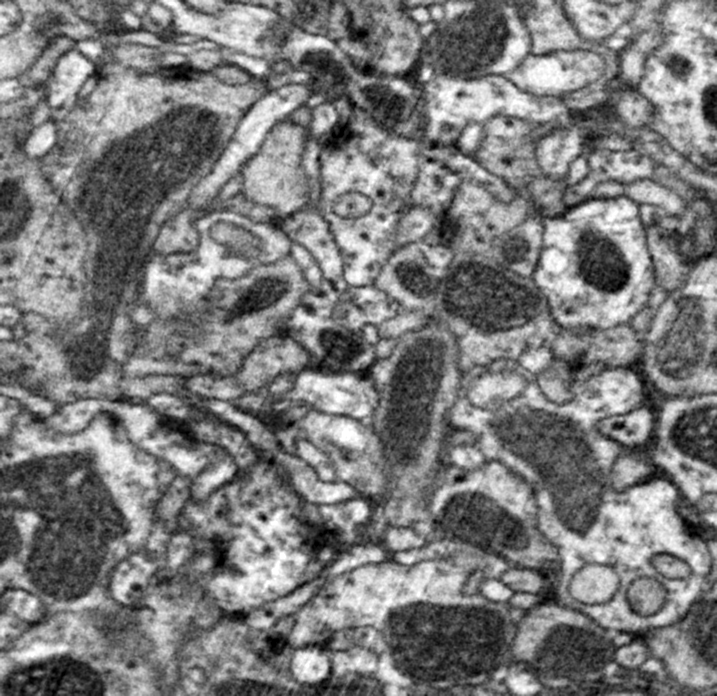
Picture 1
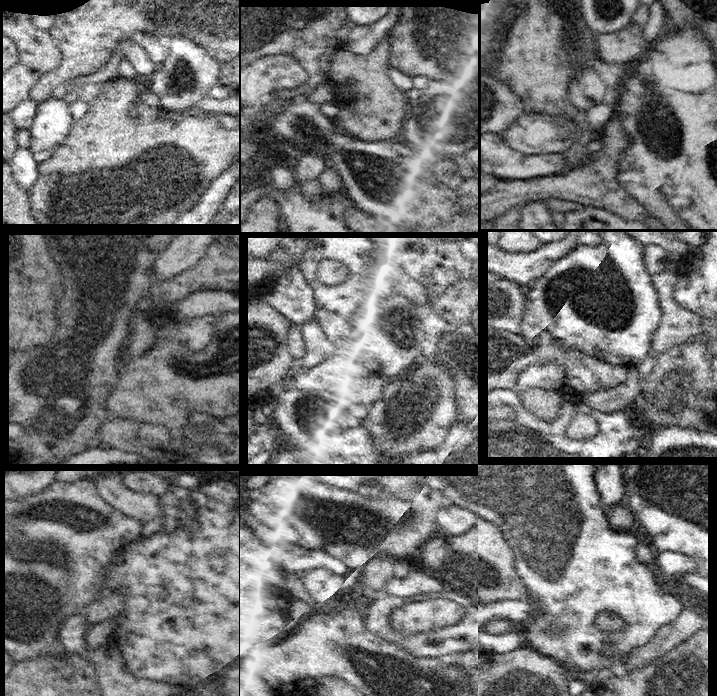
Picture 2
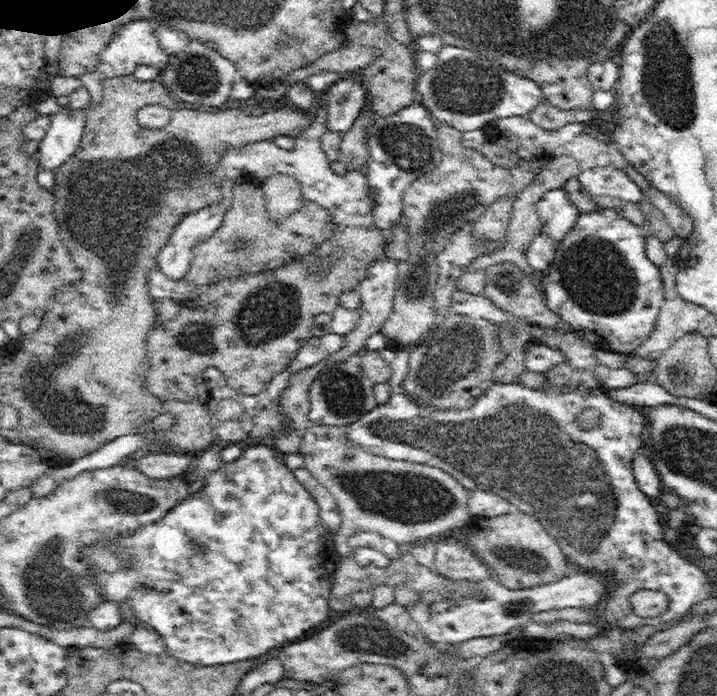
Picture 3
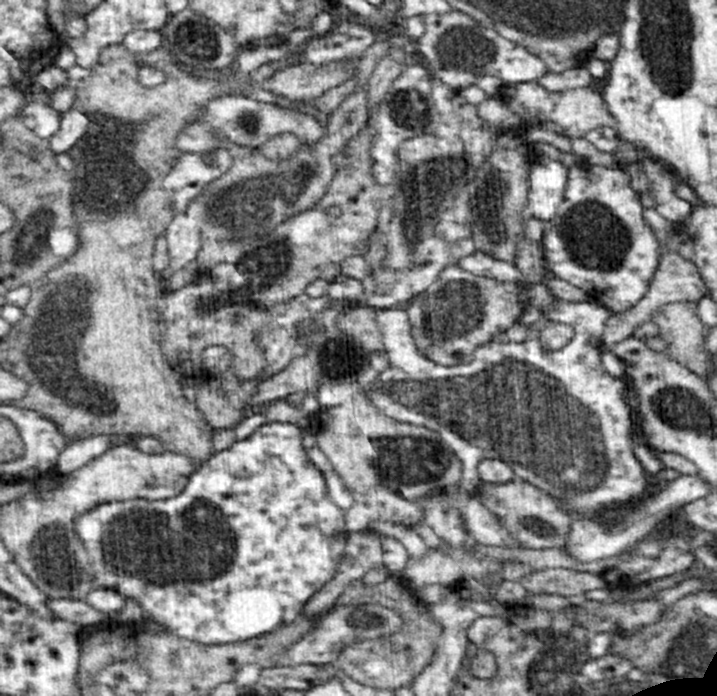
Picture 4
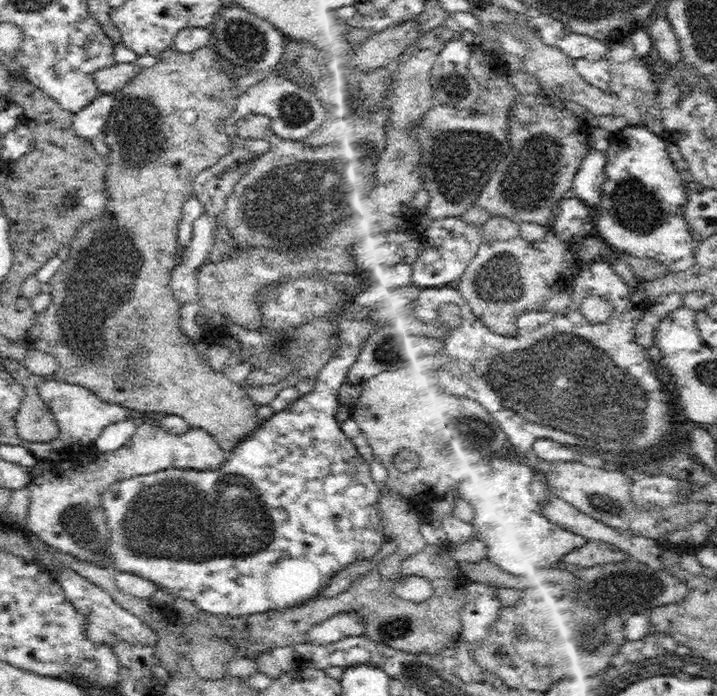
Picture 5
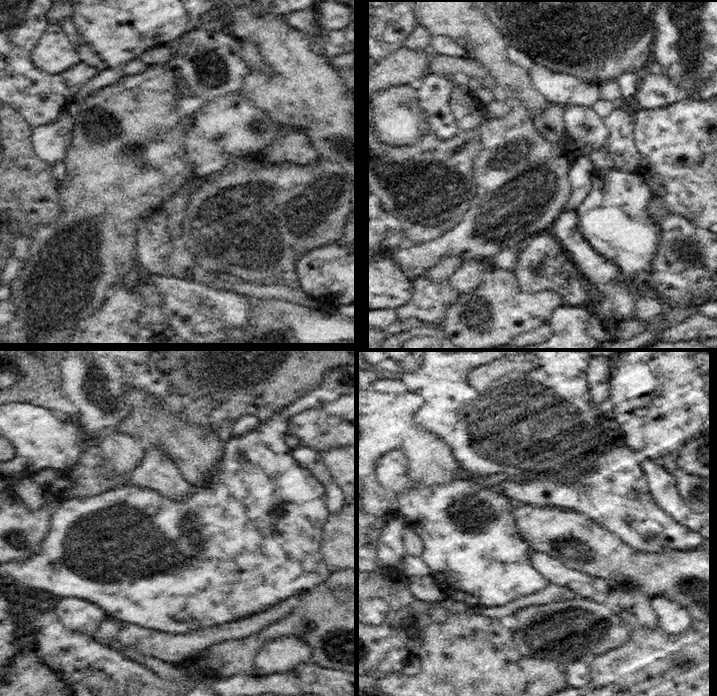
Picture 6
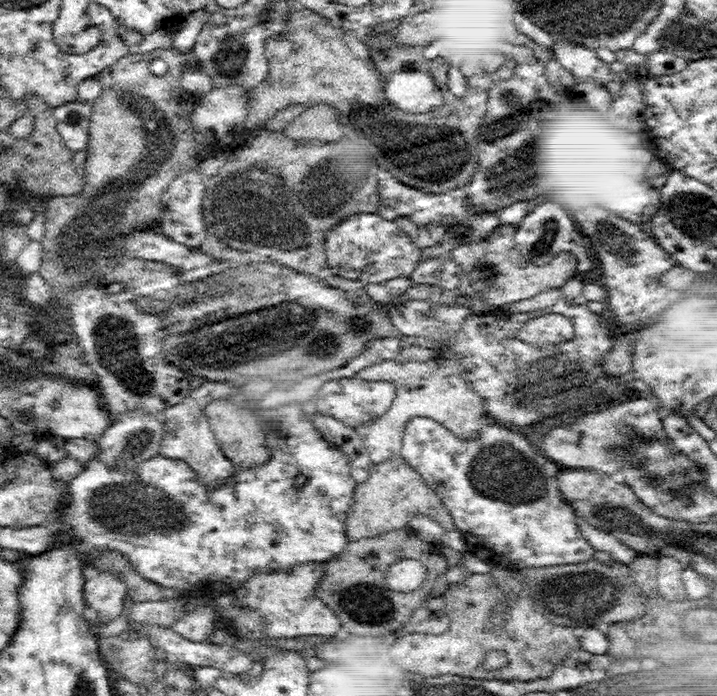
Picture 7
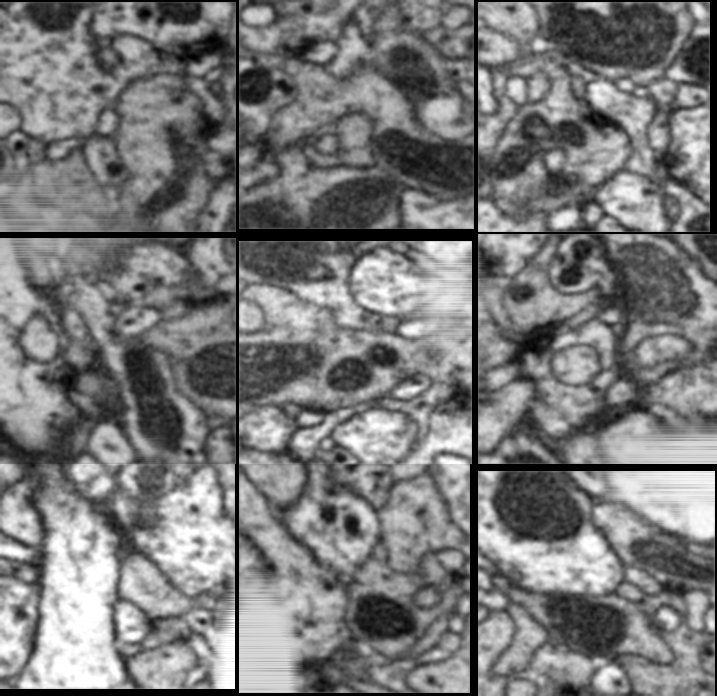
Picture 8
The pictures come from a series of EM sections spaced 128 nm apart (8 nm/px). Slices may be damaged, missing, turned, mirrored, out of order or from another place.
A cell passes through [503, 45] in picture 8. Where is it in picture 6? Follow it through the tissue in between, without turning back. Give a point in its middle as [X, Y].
[408, 66]

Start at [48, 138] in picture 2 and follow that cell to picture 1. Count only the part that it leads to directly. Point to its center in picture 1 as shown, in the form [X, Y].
[73, 69]

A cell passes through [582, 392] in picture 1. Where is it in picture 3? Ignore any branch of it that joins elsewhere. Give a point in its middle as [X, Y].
[523, 443]

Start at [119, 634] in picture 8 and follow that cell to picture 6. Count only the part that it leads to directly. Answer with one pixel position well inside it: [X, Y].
[78, 615]

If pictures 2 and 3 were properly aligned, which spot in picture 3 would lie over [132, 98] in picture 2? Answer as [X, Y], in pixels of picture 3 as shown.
[144, 92]

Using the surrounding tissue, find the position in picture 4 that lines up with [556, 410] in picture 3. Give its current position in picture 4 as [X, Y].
[549, 371]

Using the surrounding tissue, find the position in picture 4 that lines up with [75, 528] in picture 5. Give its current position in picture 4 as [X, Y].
[40, 553]

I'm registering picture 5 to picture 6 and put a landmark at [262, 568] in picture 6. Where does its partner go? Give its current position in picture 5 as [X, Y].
[310, 546]

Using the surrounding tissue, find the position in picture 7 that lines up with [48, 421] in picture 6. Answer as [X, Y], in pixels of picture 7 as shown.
[70, 387]

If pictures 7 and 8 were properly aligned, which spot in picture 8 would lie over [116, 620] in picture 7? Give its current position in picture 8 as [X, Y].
[138, 635]

